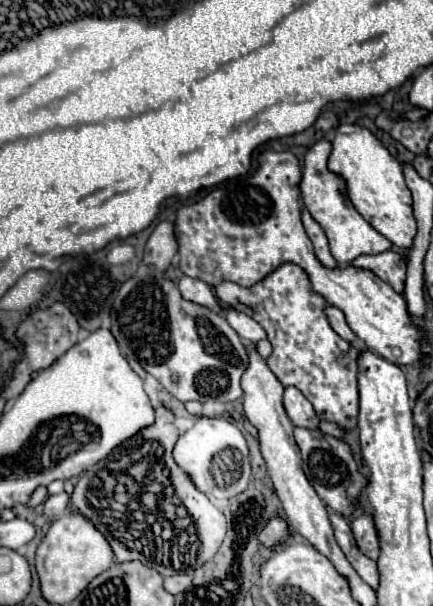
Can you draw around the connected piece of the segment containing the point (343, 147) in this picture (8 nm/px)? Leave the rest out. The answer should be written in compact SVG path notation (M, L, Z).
M341 125L333 137L329 167L333 173L339 173L345 179L351 203L367 221L393 245L411 249L413 237L417 235L417 221L411 209L411 191L405 185L401 163L389 155L381 141L365 127Z

